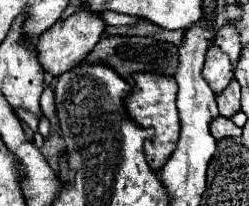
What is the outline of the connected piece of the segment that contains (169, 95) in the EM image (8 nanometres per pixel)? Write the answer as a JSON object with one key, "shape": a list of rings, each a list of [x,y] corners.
{"shape":[[[139,73],[139,75],[135,75],[135,87],[133,87],[131,95],[125,101],[127,113],[129,113],[129,117],[137,125],[145,125],[145,127],[153,127],[155,129],[155,139],[151,143],[147,143],[147,147],[145,147],[147,161],[149,161],[149,165],[155,171],[161,171],[161,167],[165,165],[167,157],[173,153],[173,149],[177,145],[177,137],[179,137],[179,117],[177,117],[175,97],[177,97],[177,83],[175,83],[173,77]]]}

